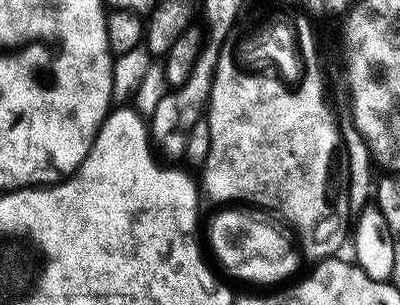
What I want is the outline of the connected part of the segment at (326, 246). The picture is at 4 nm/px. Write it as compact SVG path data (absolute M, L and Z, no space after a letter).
M298 19L292 23L292 30L296 36L301 66L304 68L295 87L270 73L245 75L238 68L230 49L224 49L220 53L220 61L216 65L212 81L210 106L204 116L212 133L212 145L208 149L205 163L200 167L200 187L218 205L230 205L235 202L233 199L243 199L246 202L242 202L243 204L259 203L262 207L279 211L294 226L301 254L307 260L310 258L310 261L321 261L337 256L341 252L338 250L346 243L346 235L348 239L348 232L352 227L348 193L350 177L346 173L346 153L341 148L340 123L337 118L334 120L334 115L326 104L326 83L318 68L318 43L314 40L314 27L306 19Z

